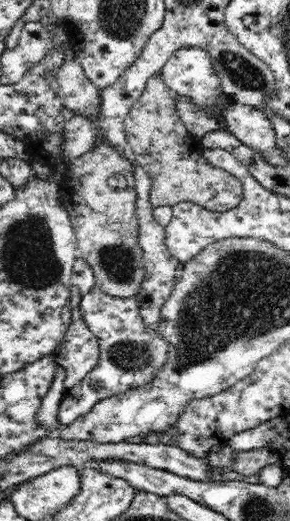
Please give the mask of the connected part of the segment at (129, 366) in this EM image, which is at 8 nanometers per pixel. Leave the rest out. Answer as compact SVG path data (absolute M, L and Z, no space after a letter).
M95 285L91 291L82 294L80 312L89 330L98 337L100 358L97 365L75 387L65 390L59 410L59 419L65 426L89 413L103 397L148 381L155 369L159 369L167 359L167 342L154 336L153 329L144 327L135 297L113 297Z

